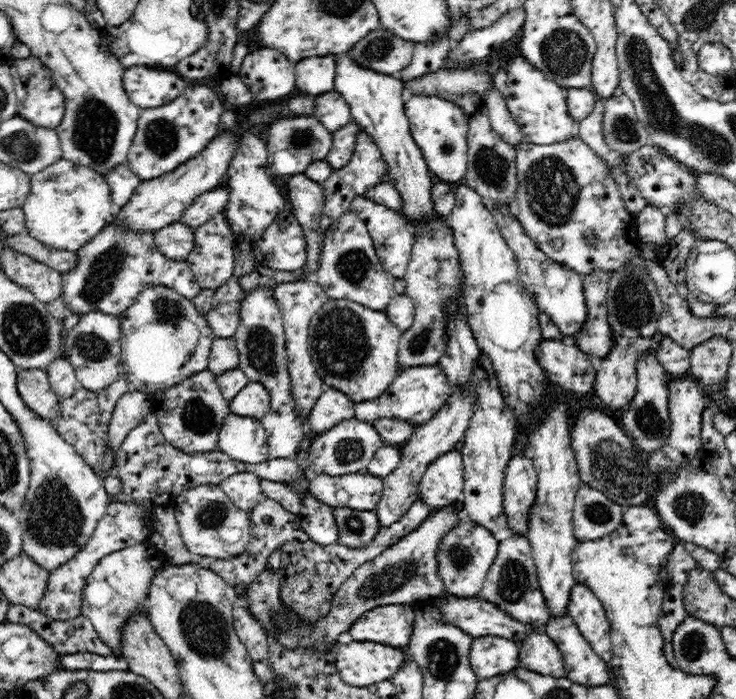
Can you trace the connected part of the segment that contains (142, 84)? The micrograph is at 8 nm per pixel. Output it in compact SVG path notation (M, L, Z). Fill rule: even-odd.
M146 65L125 69L122 80L130 102L141 109L164 106L187 89L186 82L176 72Z

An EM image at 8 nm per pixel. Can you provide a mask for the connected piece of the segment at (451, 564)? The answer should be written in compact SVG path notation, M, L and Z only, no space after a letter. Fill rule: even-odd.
M464 515L456 524L448 534L444 534L436 550L439 575L448 593L458 598L477 597L482 590L488 569L496 558L499 540L494 538L491 530L475 524Z

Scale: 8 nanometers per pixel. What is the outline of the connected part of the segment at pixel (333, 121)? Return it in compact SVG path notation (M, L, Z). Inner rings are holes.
M333 89L330 92L316 95L313 115L331 132L346 126L353 120L351 108L339 92Z

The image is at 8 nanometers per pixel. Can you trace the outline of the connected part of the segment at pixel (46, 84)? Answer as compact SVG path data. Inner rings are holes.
M30 55L25 59L16 59L9 67L14 79L15 93L18 97L18 116L38 127L55 129L64 116L65 102L64 95L52 79L52 71L48 65Z

